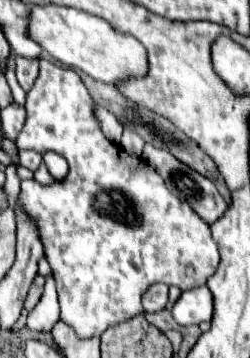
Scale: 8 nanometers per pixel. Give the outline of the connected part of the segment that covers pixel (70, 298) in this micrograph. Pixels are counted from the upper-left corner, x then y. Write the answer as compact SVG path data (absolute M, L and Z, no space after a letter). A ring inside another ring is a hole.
M40 59L40 75L34 83L34 87L28 91L26 95L26 125L24 129L20 131L18 139L16 139L16 145L18 149L34 149L38 153L44 153L44 151L56 151L60 155L66 157L68 165L70 165L70 171L64 179L56 181L55 184L49 186L42 186L34 179L23 180L20 185L20 193L18 199L20 199L20 205L30 211L30 217L36 219L36 225L38 225L38 231L40 231L40 237L42 237L42 243L44 243L44 253L46 253L46 259L50 263L50 269L54 273L54 279L56 279L56 287L58 287L58 303L60 303L60 319L70 325L76 335L80 339L90 339L90 337L96 337L96 335L102 335L110 325L118 323L118 321L126 321L138 313L142 313L142 303L140 303L140 297L142 293L152 285L152 283L166 283L166 285L176 285L178 289L186 291L186 289L194 289L194 287L200 287L206 283L206 279L214 273L214 269L218 267L218 261L220 261L220 253L218 253L218 245L214 243L214 239L210 237L210 229L208 229L208 223L202 221L194 209L190 205L186 205L184 201L180 201L178 197L174 197L162 177L148 165L144 163L142 159L134 159L126 153L126 161L122 159L122 149L118 145L114 145L112 141L108 141L102 133L102 127L100 127L100 121L96 119L96 113L94 113L94 99L90 97L86 85L82 83L80 75L76 71L66 71L62 69L60 65L56 63L50 63L48 59Z

